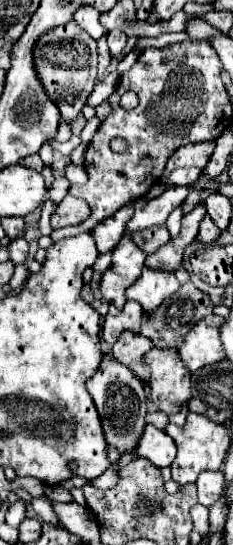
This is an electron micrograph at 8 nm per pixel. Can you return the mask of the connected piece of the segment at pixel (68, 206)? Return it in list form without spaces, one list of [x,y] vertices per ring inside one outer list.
[[[67,194],[59,204],[57,210],[51,216],[51,226],[53,228],[63,228],[69,224],[79,224],[89,216],[89,206],[85,200],[73,198],[71,194]]]

